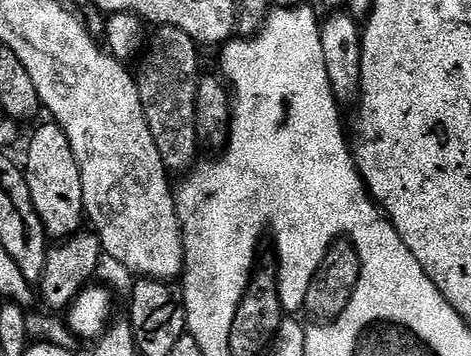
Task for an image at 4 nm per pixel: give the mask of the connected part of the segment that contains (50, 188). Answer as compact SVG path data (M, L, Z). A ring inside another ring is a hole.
M46 121L46 126L41 126L29 138L29 155L23 161L25 179L31 192L31 200L39 220L43 224L46 235L53 240L64 240L73 234L82 233L86 225L87 215L83 204L83 180L81 179L81 169L75 160L75 152L71 152L71 140L67 140L67 132L56 122Z

